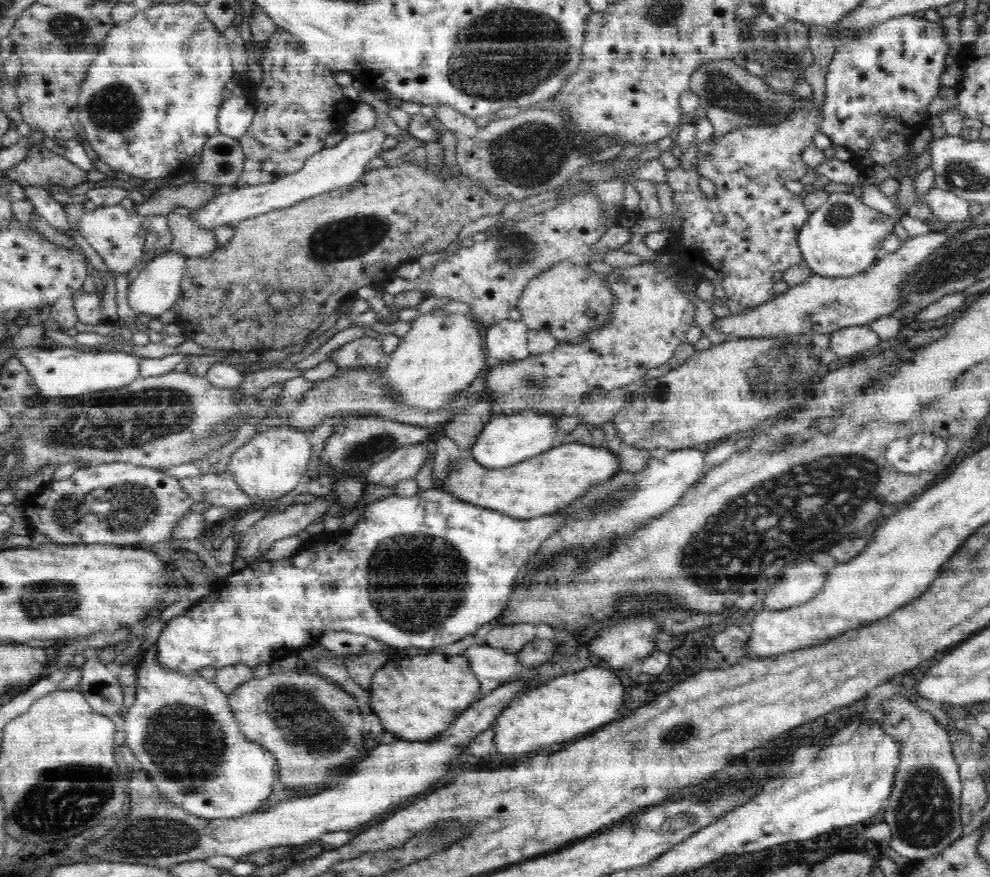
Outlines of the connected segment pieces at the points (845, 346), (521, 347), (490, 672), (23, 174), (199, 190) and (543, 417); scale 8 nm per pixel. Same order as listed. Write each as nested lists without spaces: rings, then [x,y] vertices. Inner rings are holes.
[[[869,325],[842,328],[832,332],[830,338],[829,348],[838,358],[858,354],[880,342],[878,334]]]
[[[506,319],[484,330],[486,355],[498,360],[517,361],[531,355],[528,350],[529,328],[520,320]]]
[[[472,645],[467,649],[470,666],[478,678],[492,678],[492,680],[502,680],[520,674],[523,666],[518,662],[515,654],[508,654],[492,645]]]
[[[34,144],[28,152],[28,156],[16,164],[14,168],[7,171],[7,178],[10,182],[18,182],[20,186],[38,186],[38,185],[61,185],[63,187],[76,186],[85,181],[86,172],[79,166],[70,162],[67,158],[44,148],[41,145]]]
[[[186,183],[182,186],[162,187],[153,190],[153,195],[135,206],[135,213],[146,216],[158,216],[172,213],[178,206],[185,206],[191,210],[203,207],[216,195],[216,184]]]
[[[524,410],[522,414],[494,415],[467,454],[478,464],[492,470],[518,464],[526,458],[532,458],[552,448],[552,441],[562,434],[556,427],[559,419],[533,410]]]

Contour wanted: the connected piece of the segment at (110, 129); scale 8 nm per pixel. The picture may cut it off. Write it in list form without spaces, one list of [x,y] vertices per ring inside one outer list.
[[[181,2],[181,3],[152,3],[150,8],[137,10],[132,18],[127,22],[116,25],[106,36],[104,44],[96,53],[95,59],[89,65],[88,72],[82,81],[78,95],[78,114],[80,124],[83,128],[88,144],[96,152],[98,158],[111,166],[114,172],[126,173],[132,178],[138,177],[144,180],[162,180],[162,178],[172,178],[176,175],[176,170],[181,162],[189,160],[194,154],[200,154],[206,141],[210,136],[216,134],[217,114],[219,106],[223,103],[222,92],[226,84],[231,81],[234,70],[232,69],[228,44],[223,32],[219,32],[216,26],[204,12],[204,7],[200,4]]]

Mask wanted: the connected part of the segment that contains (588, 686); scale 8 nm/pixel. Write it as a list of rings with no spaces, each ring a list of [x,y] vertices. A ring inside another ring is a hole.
[[[592,666],[575,673],[550,678],[546,683],[531,688],[522,698],[512,701],[498,717],[494,726],[497,752],[510,756],[592,734],[592,730],[614,722],[624,702],[624,686],[612,669]]]

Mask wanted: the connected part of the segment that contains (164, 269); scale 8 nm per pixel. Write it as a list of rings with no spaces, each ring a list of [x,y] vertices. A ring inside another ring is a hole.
[[[164,252],[146,262],[138,276],[127,287],[126,302],[136,314],[158,316],[170,309],[181,293],[180,283],[185,273],[184,256],[179,252]]]

